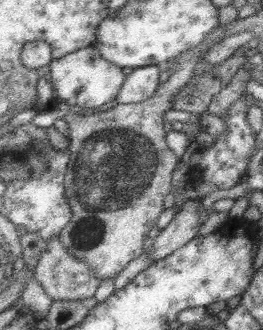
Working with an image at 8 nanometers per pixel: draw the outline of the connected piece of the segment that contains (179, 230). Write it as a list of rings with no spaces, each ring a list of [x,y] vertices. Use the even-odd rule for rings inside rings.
[[[198,200],[188,201],[181,206],[181,209],[175,213],[172,221],[160,230],[158,236],[154,238],[154,242],[150,245],[146,253],[149,253],[149,263],[154,264],[156,261],[163,259],[170,255],[170,253],[176,252],[180,247],[183,247],[188,241],[191,241],[198,234],[200,227],[199,213],[197,213],[196,206],[198,206]]]

